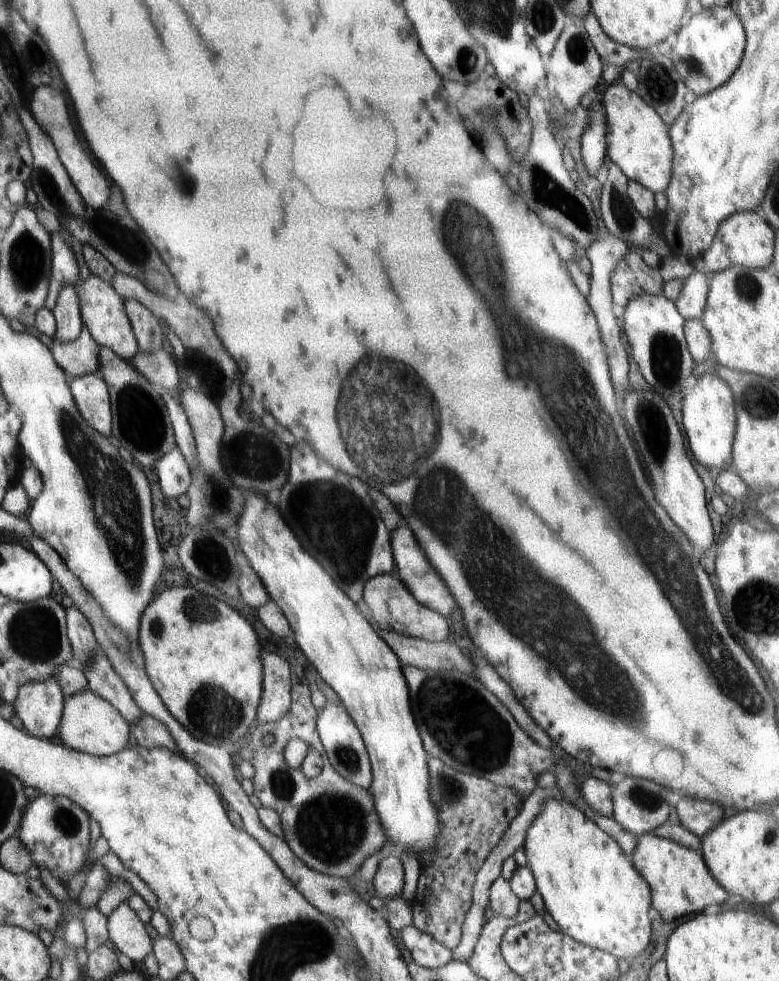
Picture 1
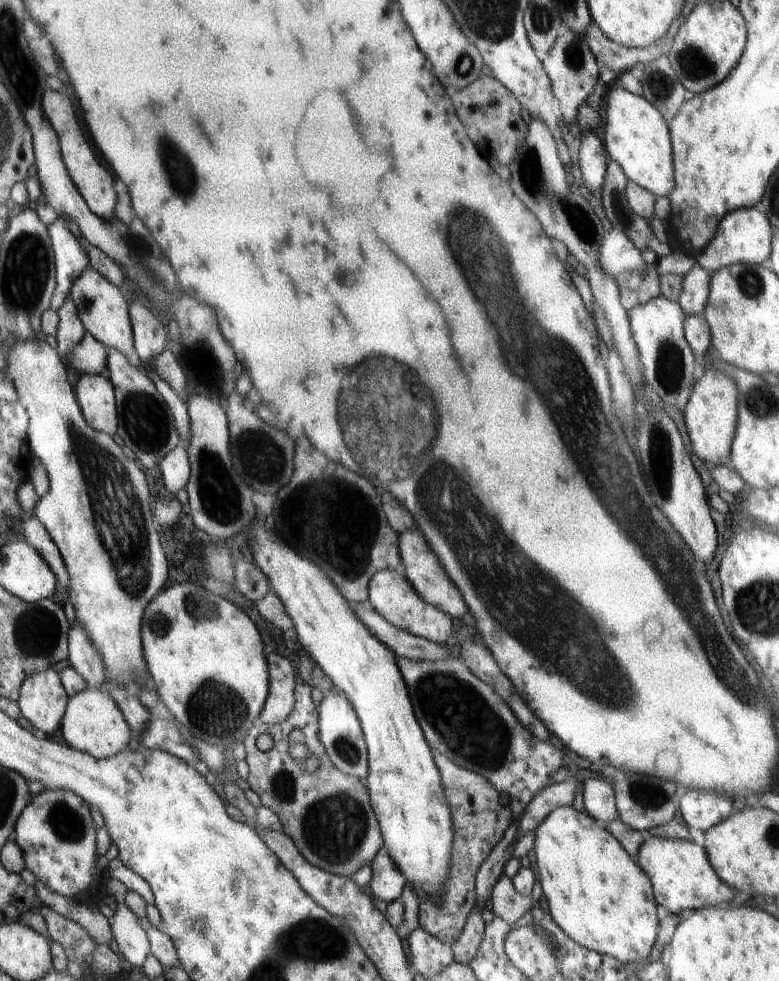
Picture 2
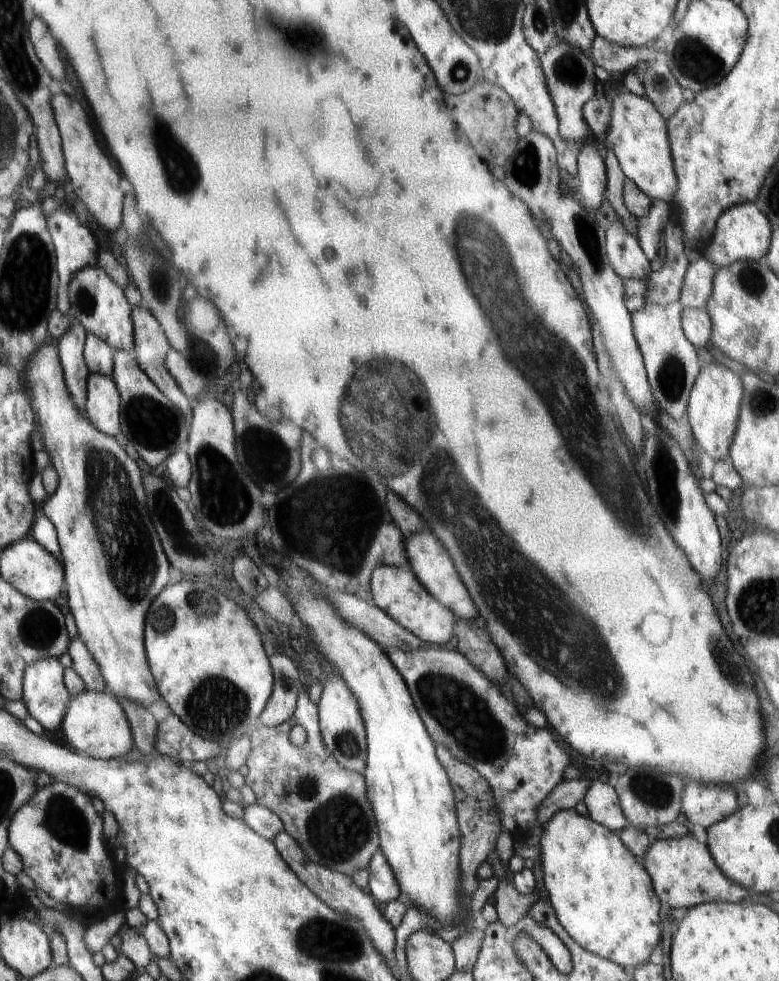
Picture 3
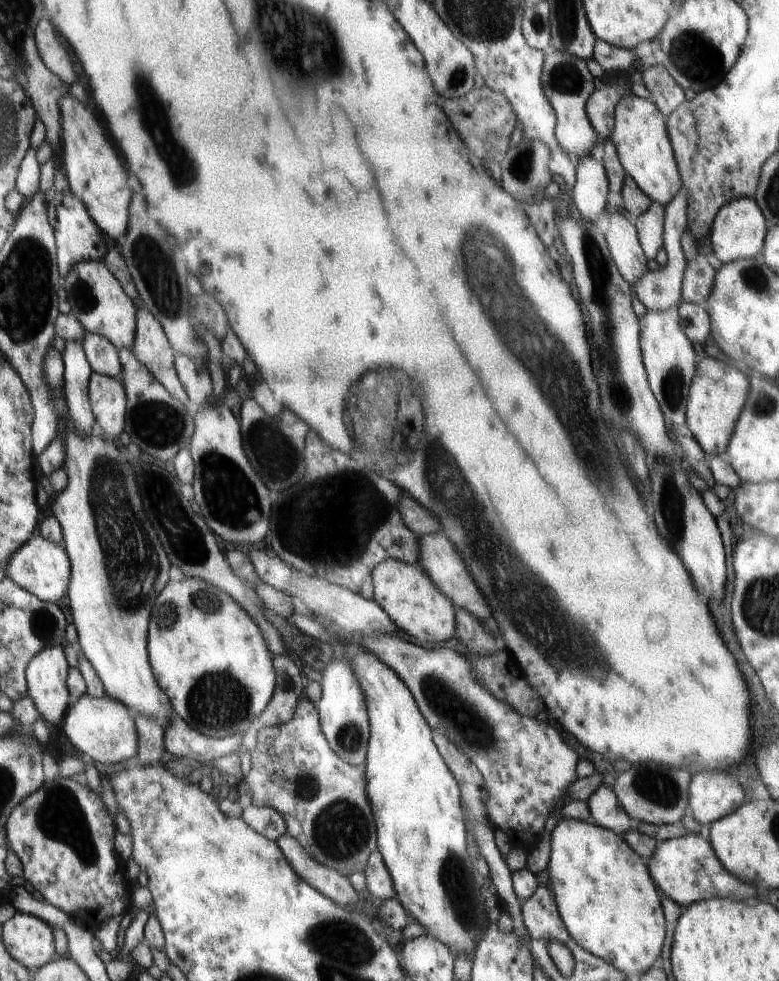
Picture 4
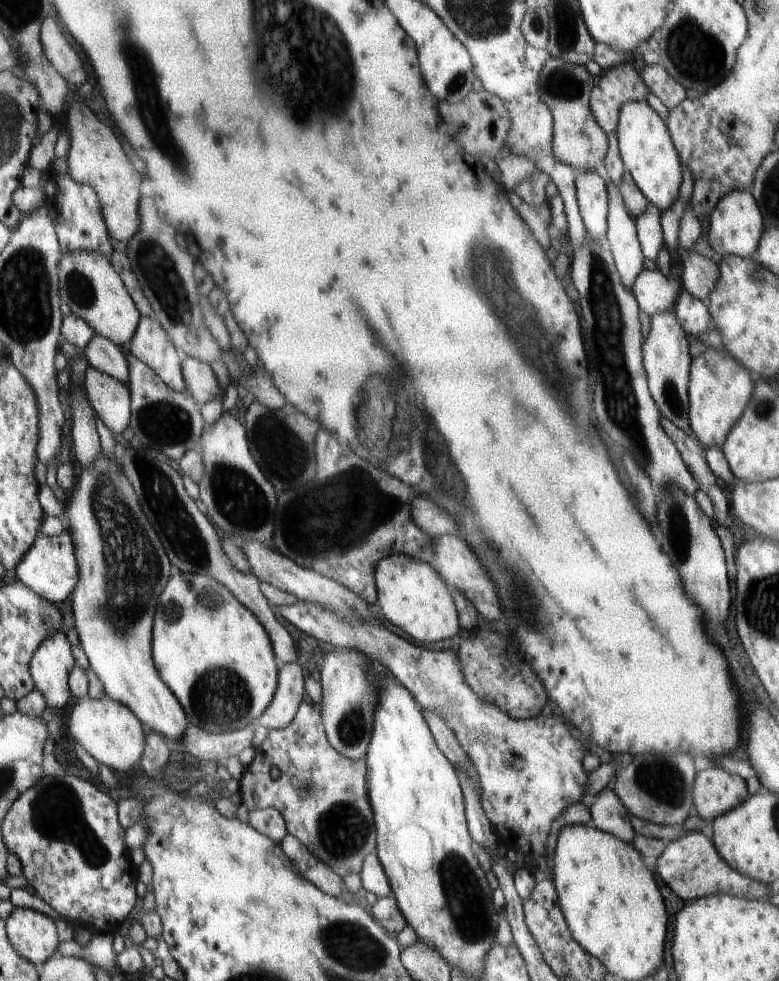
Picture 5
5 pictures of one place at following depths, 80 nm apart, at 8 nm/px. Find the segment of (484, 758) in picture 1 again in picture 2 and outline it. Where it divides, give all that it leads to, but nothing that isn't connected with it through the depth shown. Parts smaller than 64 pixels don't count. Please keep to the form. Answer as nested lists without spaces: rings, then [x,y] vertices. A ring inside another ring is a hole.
[[[457,655],[443,661],[414,661],[397,656],[397,665],[414,690],[418,718],[426,726],[433,753],[442,753],[456,764],[490,780],[507,799],[514,819],[546,788],[550,772],[562,766],[562,752],[550,741],[538,740],[524,728],[514,710],[489,684],[464,666]]]

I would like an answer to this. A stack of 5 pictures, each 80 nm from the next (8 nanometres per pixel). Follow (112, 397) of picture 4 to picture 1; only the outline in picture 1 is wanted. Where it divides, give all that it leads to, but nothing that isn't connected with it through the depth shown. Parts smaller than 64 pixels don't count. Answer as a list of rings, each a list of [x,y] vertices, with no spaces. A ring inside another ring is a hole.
[[[102,374],[75,377],[71,379],[71,387],[90,426],[108,438],[115,436],[112,393],[109,382]]]

